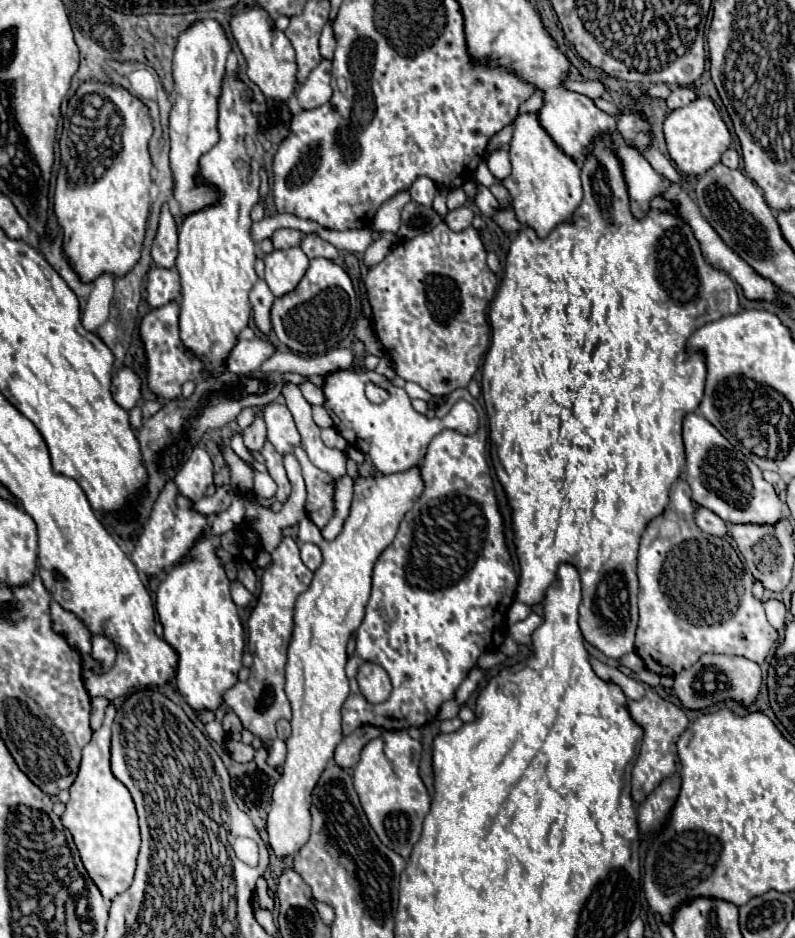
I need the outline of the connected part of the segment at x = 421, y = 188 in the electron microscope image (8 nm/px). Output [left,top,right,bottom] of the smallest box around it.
[408,177,438,207]

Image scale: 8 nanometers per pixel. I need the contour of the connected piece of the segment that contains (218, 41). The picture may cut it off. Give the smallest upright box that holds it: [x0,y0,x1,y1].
[170,19,230,227]

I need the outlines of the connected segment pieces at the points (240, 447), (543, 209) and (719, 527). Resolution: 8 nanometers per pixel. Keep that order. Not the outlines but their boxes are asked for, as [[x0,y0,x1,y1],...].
[[230,434,267,472],[474,113,582,237],[696,507,726,537]]

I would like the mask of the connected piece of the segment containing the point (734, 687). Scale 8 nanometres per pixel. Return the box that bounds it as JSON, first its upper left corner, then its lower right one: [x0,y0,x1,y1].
[674,655,760,709]

